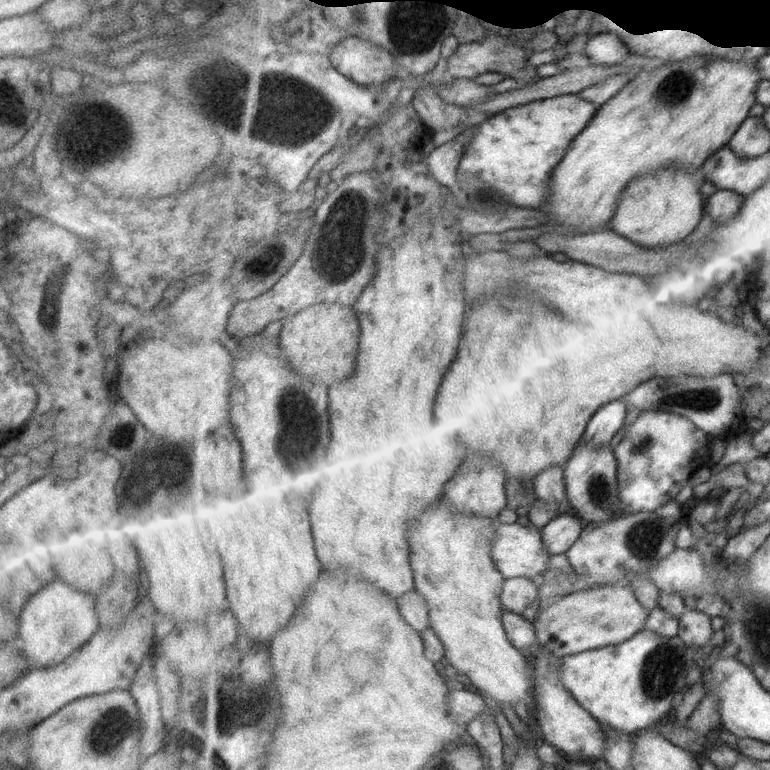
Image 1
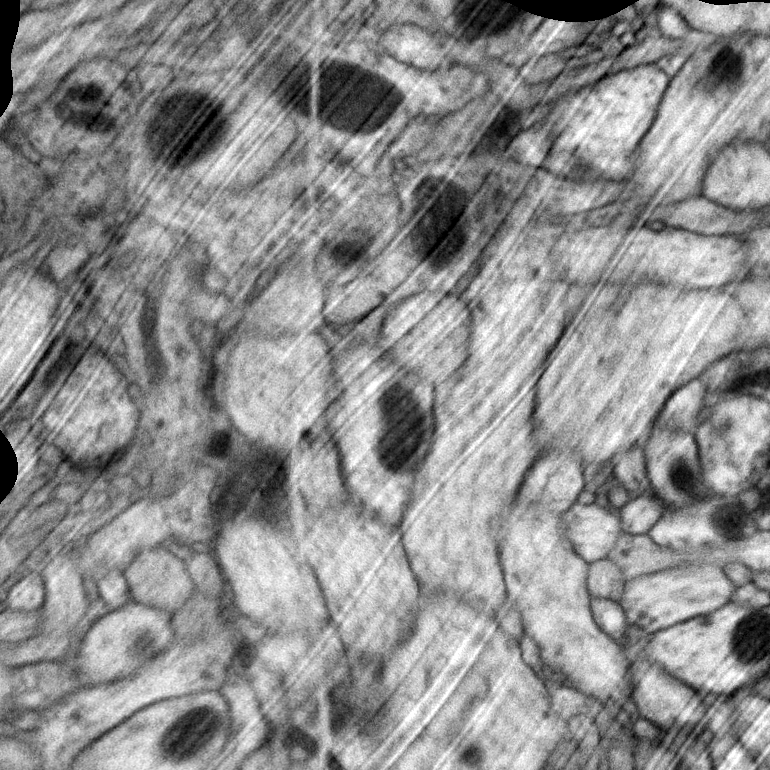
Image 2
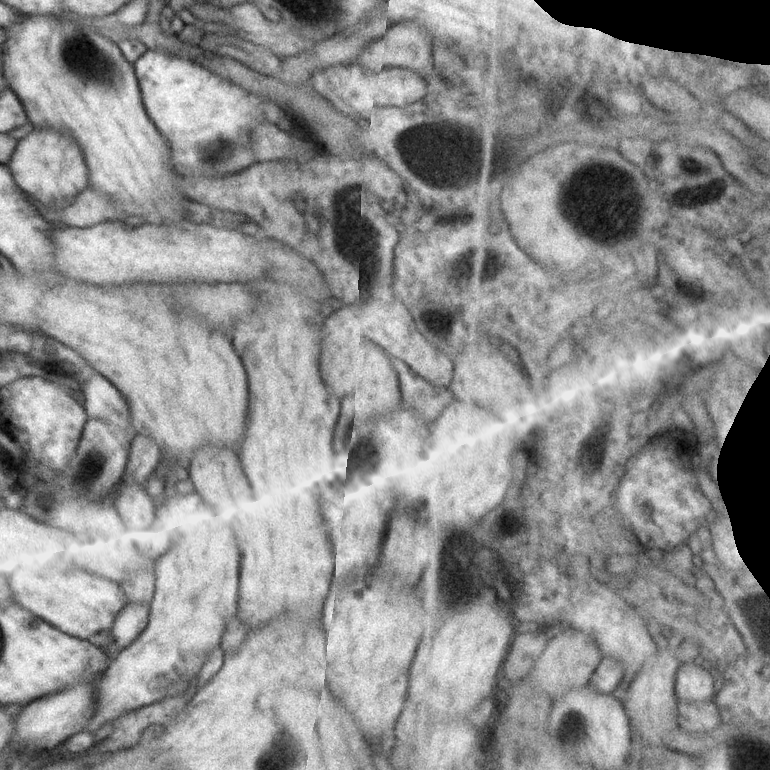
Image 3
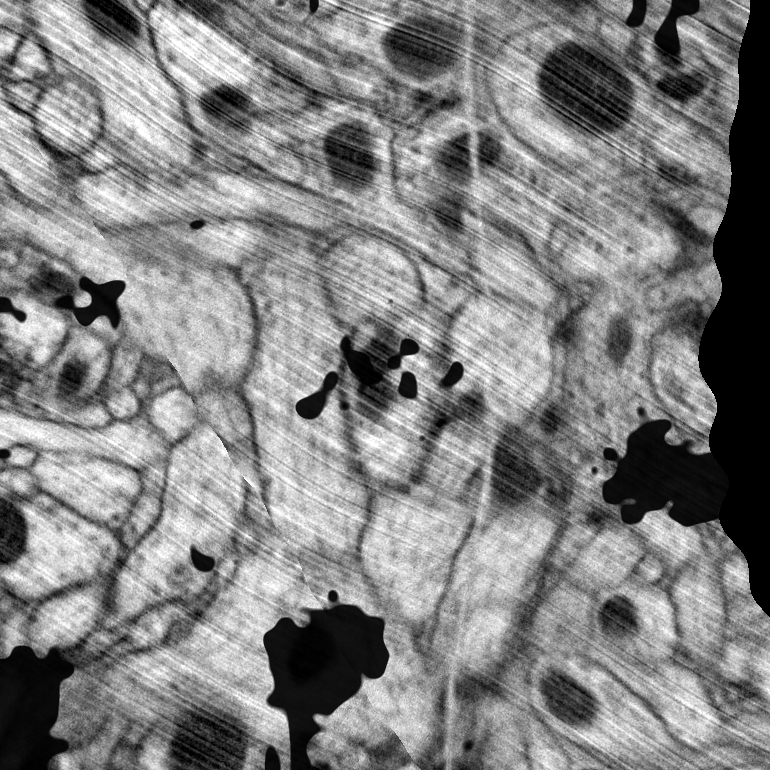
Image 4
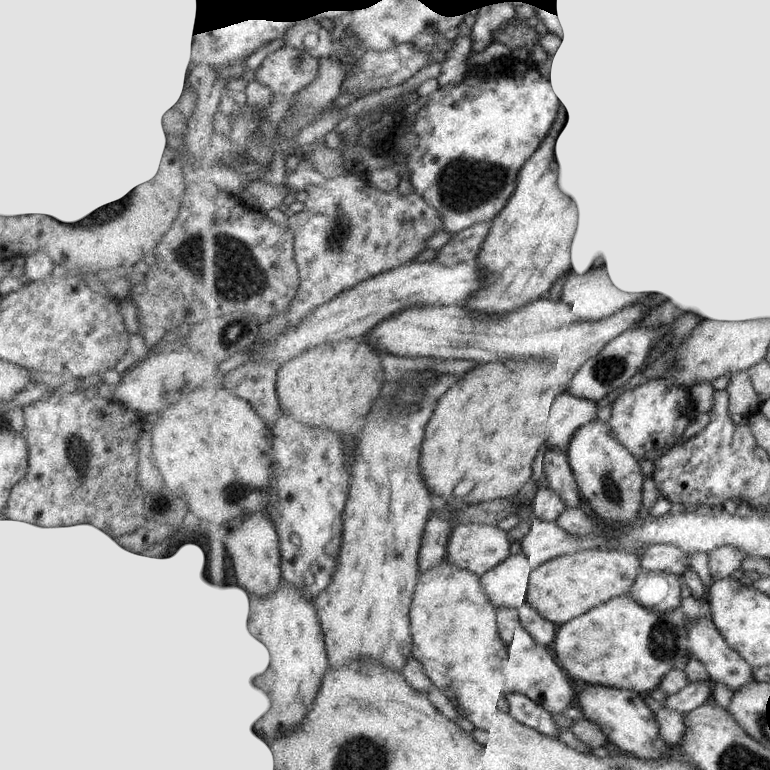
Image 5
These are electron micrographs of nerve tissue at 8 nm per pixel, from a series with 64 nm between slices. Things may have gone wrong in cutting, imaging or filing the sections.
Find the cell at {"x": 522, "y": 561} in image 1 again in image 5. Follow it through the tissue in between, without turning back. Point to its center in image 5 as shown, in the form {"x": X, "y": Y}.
{"x": 478, "y": 548}

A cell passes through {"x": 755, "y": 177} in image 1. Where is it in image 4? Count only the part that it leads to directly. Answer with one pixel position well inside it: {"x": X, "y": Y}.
{"x": 29, "y": 63}

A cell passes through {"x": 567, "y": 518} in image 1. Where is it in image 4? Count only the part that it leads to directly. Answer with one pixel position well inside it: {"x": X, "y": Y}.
{"x": 121, "y": 405}

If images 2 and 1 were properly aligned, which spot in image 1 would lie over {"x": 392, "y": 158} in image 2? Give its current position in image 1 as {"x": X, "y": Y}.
{"x": 319, "y": 171}

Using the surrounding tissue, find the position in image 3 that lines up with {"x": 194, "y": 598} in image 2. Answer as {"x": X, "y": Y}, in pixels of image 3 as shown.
{"x": 532, "y": 680}

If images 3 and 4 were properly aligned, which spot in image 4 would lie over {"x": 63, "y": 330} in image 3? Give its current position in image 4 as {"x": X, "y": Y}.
{"x": 51, "y": 244}

